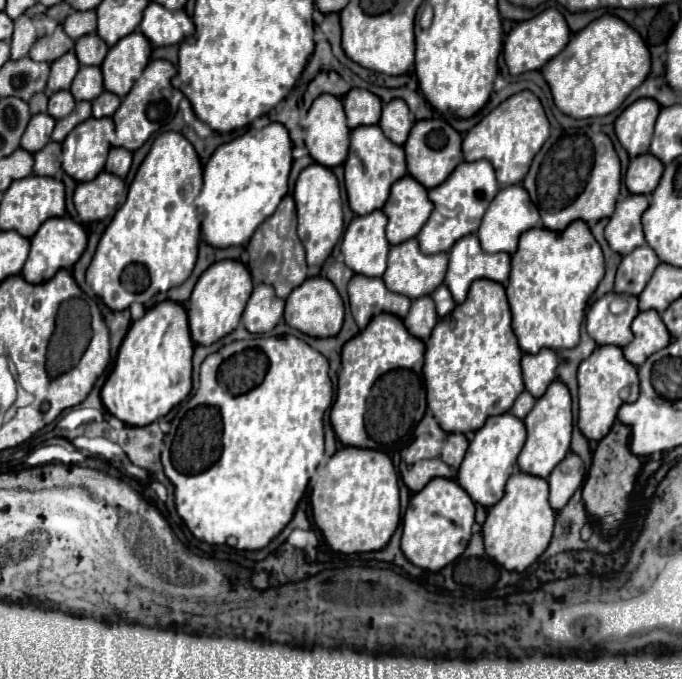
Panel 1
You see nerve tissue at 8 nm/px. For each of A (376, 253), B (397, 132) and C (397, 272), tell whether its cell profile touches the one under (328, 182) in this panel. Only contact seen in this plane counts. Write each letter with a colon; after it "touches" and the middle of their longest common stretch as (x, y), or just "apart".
A: touches (342, 234)
B: apart
C: apart

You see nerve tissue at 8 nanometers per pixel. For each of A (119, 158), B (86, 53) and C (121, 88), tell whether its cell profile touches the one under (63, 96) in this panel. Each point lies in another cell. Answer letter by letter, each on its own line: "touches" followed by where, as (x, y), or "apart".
A: apart
B: apart
C: apart

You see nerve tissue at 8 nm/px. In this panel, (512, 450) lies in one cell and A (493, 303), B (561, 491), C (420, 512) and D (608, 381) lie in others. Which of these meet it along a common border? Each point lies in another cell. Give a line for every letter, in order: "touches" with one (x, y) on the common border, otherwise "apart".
A: touches (486, 419)
B: apart
C: touches (464, 490)
D: apart

